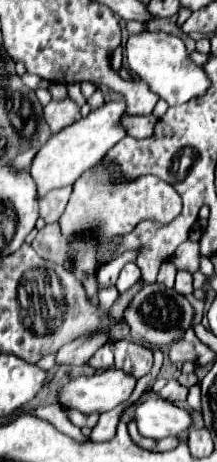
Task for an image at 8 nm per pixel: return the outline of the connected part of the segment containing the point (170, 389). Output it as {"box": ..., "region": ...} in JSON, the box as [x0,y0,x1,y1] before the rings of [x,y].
{"box":[158,379,188,403],"region":[[[172,379],[158,391],[158,395],[164,397],[164,399],[170,399],[170,401],[174,401],[174,403],[178,403],[178,401],[187,399],[188,389],[182,386],[176,379]]]}

